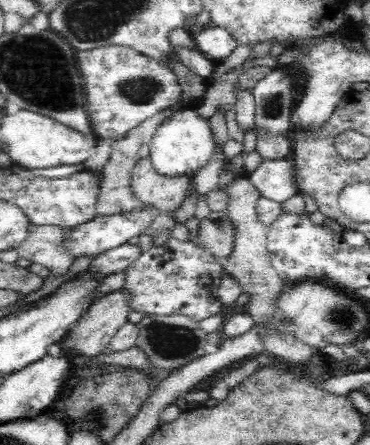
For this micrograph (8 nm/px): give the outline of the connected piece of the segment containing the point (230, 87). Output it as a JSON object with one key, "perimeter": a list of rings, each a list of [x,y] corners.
{"perimeter":[[[236,67],[232,73],[224,75],[222,79],[216,79],[214,87],[208,87],[202,103],[195,107],[196,113],[204,119],[208,119],[214,112],[217,105],[224,105],[226,113],[234,109],[238,93],[238,86],[240,86],[240,67]]]}

